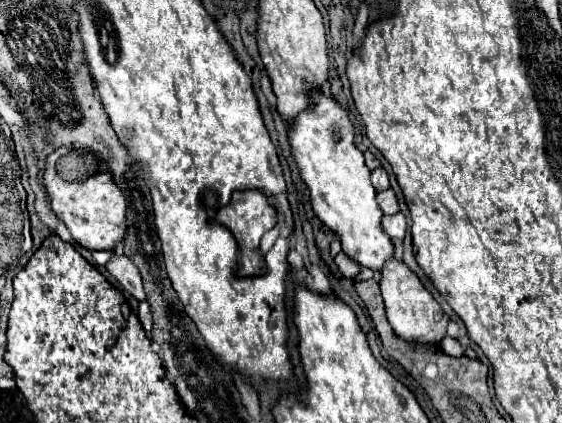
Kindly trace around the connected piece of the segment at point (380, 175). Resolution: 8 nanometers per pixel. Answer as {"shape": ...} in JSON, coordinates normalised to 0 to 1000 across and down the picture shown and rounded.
{"shape":[[[681,395],[660,404],[660,437],[667,442],[667,452],[681,452],[681,447],[692,447],[692,423],[689,423],[689,409]]]}

